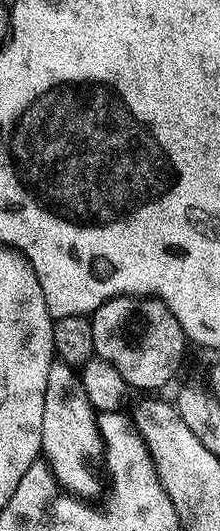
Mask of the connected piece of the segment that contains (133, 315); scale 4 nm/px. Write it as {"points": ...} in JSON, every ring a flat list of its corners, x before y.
{"points":[[122,296,108,298,104,304,93,311,91,315,91,336,93,337,93,352,96,357,107,360,123,376,126,387,141,392,157,392,160,386,165,386,177,374,181,361,185,358,187,339,179,320,159,299,152,296]]}

